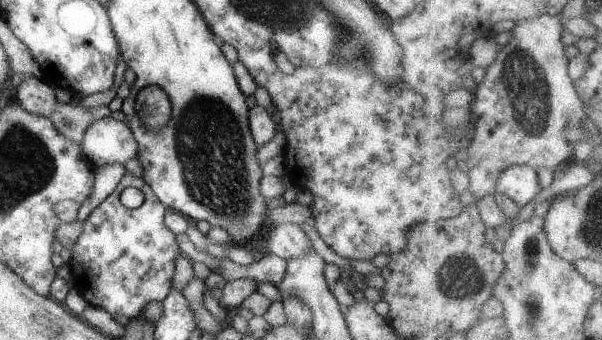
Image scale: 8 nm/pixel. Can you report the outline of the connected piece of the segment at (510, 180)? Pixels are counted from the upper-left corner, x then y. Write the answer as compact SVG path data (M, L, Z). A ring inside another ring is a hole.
M515 165L508 168L500 178L498 186L498 193L505 193L514 198L522 207L531 204L533 200L538 200L537 196L543 192L543 186L541 186L541 178L539 178L539 172L535 167L531 165Z

